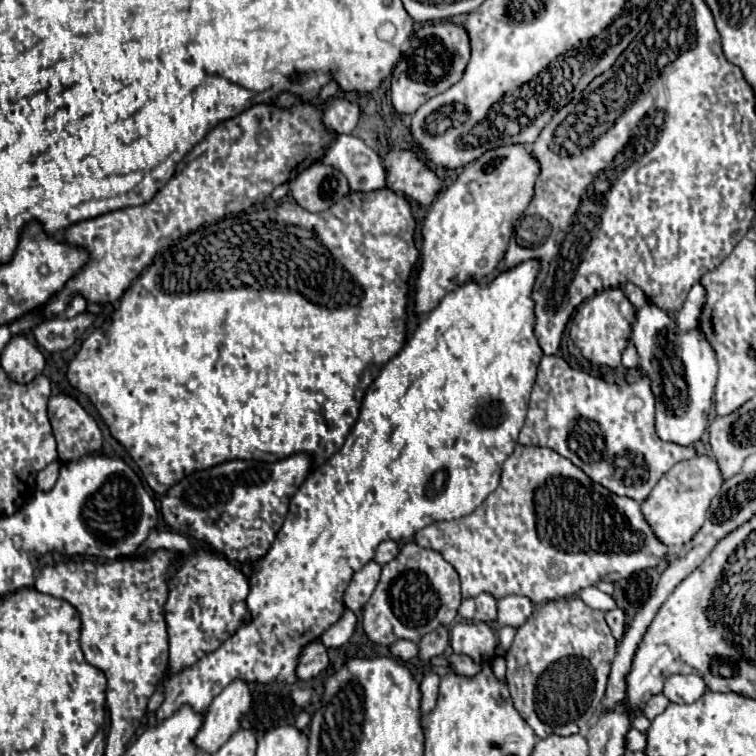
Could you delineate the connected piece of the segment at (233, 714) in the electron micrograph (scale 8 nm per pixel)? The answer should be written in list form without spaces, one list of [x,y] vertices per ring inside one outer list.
[[[241,680],[231,682],[219,696],[215,696],[195,736],[195,746],[199,752],[213,754],[213,750],[219,750],[221,742],[225,742],[233,730],[239,730],[239,720],[243,720],[249,706],[249,686]]]

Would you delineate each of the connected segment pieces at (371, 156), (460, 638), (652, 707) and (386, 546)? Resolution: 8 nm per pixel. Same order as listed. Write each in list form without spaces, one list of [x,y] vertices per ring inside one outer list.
[[[341,134],[331,144],[323,162],[341,170],[349,180],[351,190],[371,192],[385,188],[385,166],[375,150],[371,150],[361,138],[351,134]]]
[[[459,622],[451,628],[451,648],[483,664],[493,656],[495,632],[485,622]]]
[[[655,694],[653,698],[649,698],[649,702],[645,704],[645,710],[643,710],[643,716],[647,716],[649,720],[653,720],[657,714],[661,714],[665,708],[667,708],[669,700],[663,696],[663,694]]]
[[[389,540],[389,542],[381,542],[381,544],[379,544],[373,560],[383,566],[385,562],[391,562],[397,554],[399,554],[399,544],[393,542],[393,540]]]

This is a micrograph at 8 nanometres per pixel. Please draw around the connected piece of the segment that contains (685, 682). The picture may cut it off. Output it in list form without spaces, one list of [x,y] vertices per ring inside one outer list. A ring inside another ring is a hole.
[[[671,674],[669,678],[665,678],[665,686],[663,686],[663,694],[675,702],[675,704],[691,704],[697,698],[703,696],[703,692],[707,690],[705,682],[695,676],[695,674]]]

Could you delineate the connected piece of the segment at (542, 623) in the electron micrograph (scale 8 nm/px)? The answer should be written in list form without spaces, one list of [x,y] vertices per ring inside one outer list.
[[[559,598],[537,606],[535,612],[527,618],[527,622],[517,628],[515,640],[505,654],[507,684],[517,712],[539,738],[545,738],[549,734],[569,736],[575,732],[585,732],[597,708],[601,706],[601,698],[605,694],[607,676],[615,654],[617,642],[601,610],[593,610],[577,598]]]

